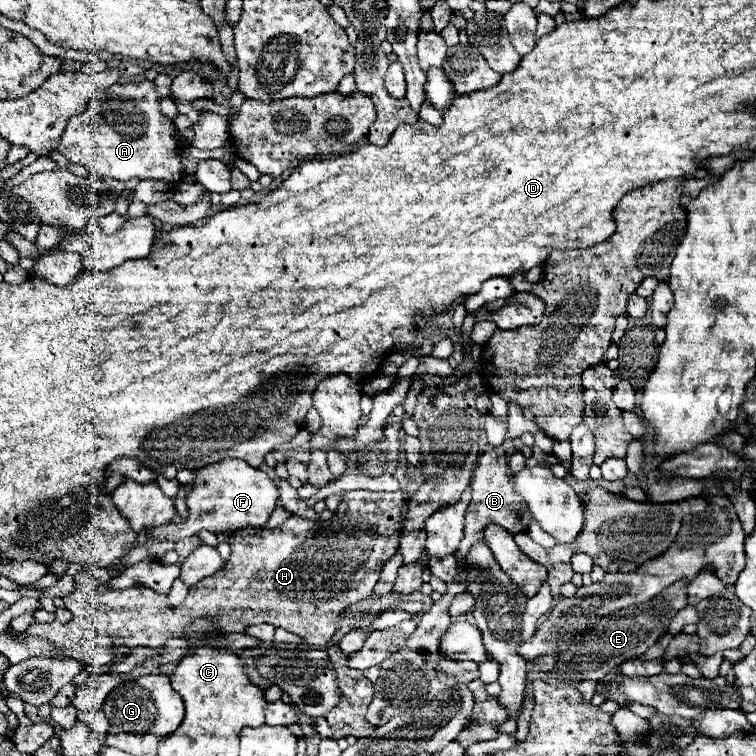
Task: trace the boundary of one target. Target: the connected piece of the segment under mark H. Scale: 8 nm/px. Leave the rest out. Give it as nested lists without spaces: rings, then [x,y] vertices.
[[[351,490],[343,494],[339,508],[335,510],[329,522],[311,522],[303,518],[289,518],[277,528],[243,528],[235,532],[229,540],[231,558],[225,568],[211,578],[199,580],[193,588],[189,588],[187,598],[171,608],[169,598],[165,594],[155,592],[149,586],[131,586],[125,590],[111,590],[107,584],[101,584],[91,576],[91,572],[81,570],[75,574],[75,590],[69,596],[63,596],[65,608],[73,614],[69,624],[31,624],[27,628],[27,636],[37,636],[43,640],[51,640],[57,648],[57,660],[75,658],[81,664],[113,664],[115,658],[115,642],[121,642],[127,648],[127,654],[133,654],[137,648],[163,650],[163,644],[171,638],[181,638],[183,632],[193,624],[193,620],[207,618],[211,620],[219,632],[245,632],[251,624],[273,624],[281,626],[293,634],[297,634],[309,646],[325,646],[325,642],[337,630],[337,616],[357,600],[371,594],[373,586],[379,580],[381,566],[397,552],[397,538],[379,538],[379,534],[397,536],[399,532],[399,510],[403,496],[399,492],[371,492],[371,490]]]

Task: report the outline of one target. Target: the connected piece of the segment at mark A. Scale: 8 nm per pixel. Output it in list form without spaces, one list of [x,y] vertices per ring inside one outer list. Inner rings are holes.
[[[149,80],[129,82],[129,84],[113,84],[103,94],[89,100],[83,114],[69,118],[65,132],[59,140],[57,150],[69,158],[73,164],[81,164],[89,170],[93,178],[113,178],[117,182],[127,182],[131,178],[139,180],[159,180],[167,186],[175,186],[181,182],[185,168],[181,164],[183,146],[177,140],[177,128],[167,116],[159,110],[159,96],[155,92],[155,84]]]

